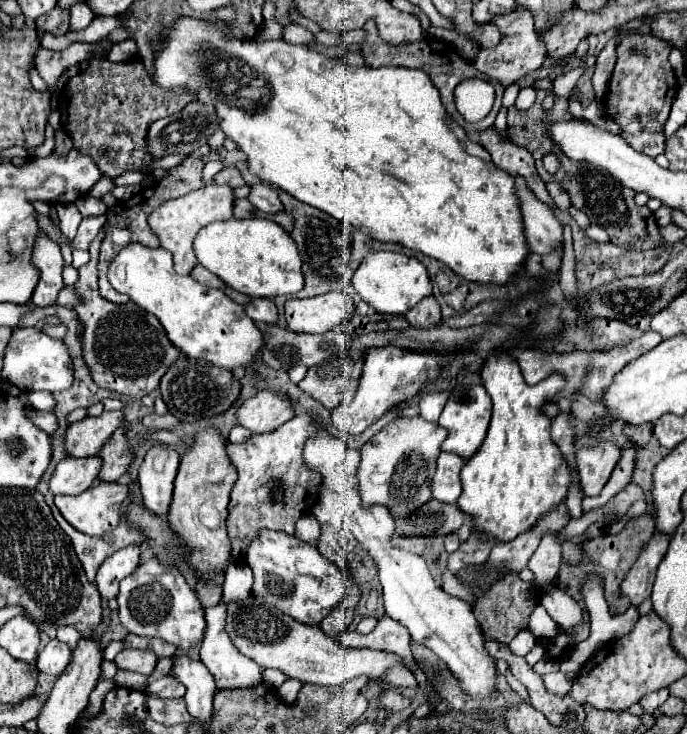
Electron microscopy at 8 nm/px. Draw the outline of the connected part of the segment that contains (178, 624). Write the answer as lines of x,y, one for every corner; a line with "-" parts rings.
150,557
120,583
120,593
116,600
122,627
128,633
148,639
158,637
176,645
184,653
198,645
204,637
206,621
196,593
190,589
184,575
174,565
162,565
156,557

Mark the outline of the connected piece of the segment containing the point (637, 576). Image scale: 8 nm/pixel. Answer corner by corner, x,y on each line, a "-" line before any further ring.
654,529
650,541
644,545
638,559
630,567
626,579
622,581
622,595
630,597
632,605
640,605
642,599
650,597
652,583
656,577
656,567
668,551
668,541
670,537
666,533

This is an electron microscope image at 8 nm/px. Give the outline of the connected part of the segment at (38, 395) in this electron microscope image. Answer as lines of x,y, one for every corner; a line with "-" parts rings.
34,391
34,393
28,393
30,397
30,403
34,409
38,411
48,411
48,413
56,413
56,399
52,393
46,393
46,391

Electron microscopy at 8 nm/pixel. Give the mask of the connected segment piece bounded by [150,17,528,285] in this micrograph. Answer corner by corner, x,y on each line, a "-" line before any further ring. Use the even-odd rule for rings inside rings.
178,17
174,27
166,27
164,31
158,33
156,39
150,41
152,45
152,55
154,55
154,85
160,89
188,89
194,91
194,99
198,103
212,103
212,91
206,85
206,71
204,71
204,59
198,57
198,53
202,51
202,47
207,47
215,57
217,53
225,52
230,58
237,58
246,61
262,79
266,79
268,83
268,91
262,97
262,101
256,101
252,105
252,109
242,109
242,107
228,107
228,105
214,105
216,115
220,119
218,127
224,131
226,139
234,141
238,145
238,149
246,155
246,163
250,173
258,175
262,181
276,185
280,189
284,189
286,193
290,193
292,197
296,197
302,203
308,203
316,209
322,209
324,213
334,215
338,221
342,221
344,227
353,227
362,230
368,237
378,239
378,241
400,241
404,243
408,249
414,251
422,251
424,255
430,255
434,259
444,261
446,265
450,265
450,269
458,275
464,275
468,281
480,281
480,283
506,283
510,279
512,273
516,273
524,261
524,257
528,255
526,249
526,241
522,239
522,217
520,217
520,209
518,209
518,197
514,195
514,179
494,167
490,153
480,145
468,139
468,135
464,133
464,129
446,113
446,109
440,103
440,95
438,89
432,85
430,75
422,73
418,69
406,69
406,67
348,67
348,63
344,63
340,59
340,63
330,63
330,59
310,47
302,47
302,45
290,45
282,39
274,39
274,41
256,41
256,39
238,39
230,33
230,25
224,21
200,21
200,19
192,19
192,17
-
278,53
285,53
287,60

